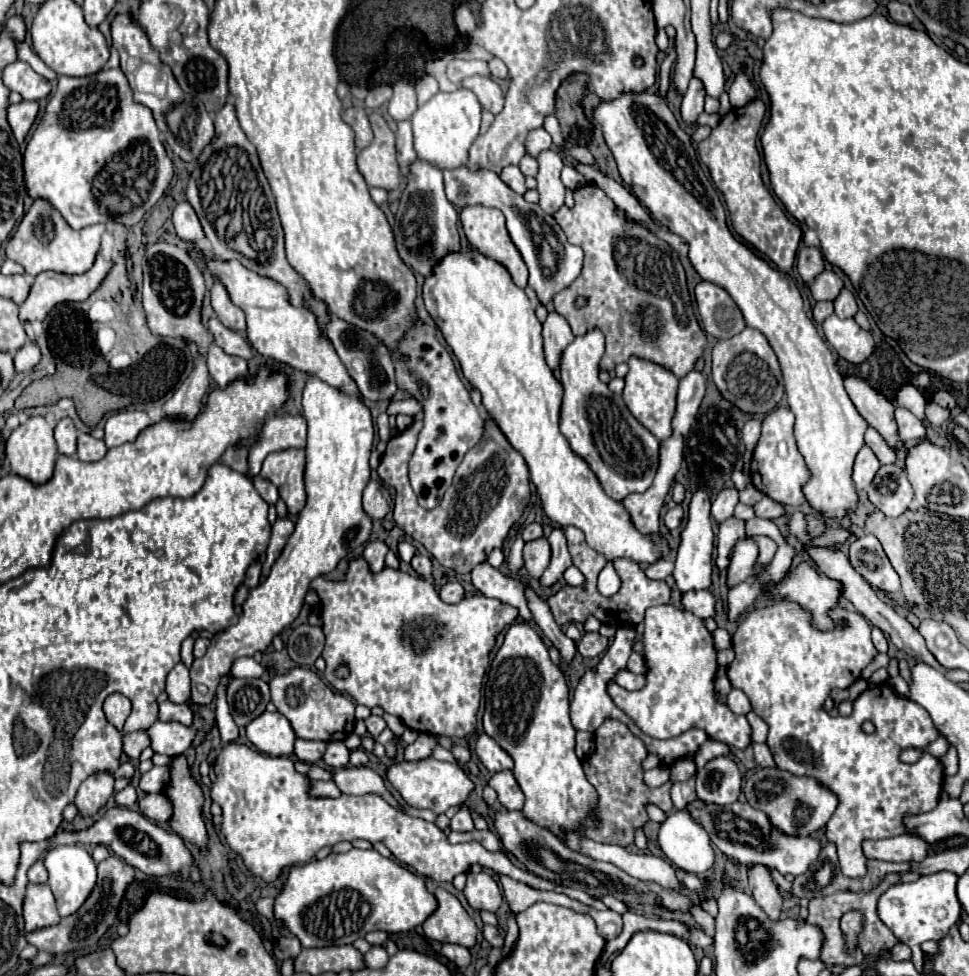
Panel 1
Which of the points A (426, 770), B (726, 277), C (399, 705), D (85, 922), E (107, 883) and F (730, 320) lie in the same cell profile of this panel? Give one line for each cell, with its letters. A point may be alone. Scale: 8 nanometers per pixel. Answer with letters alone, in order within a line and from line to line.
A
B
C
D E
F

